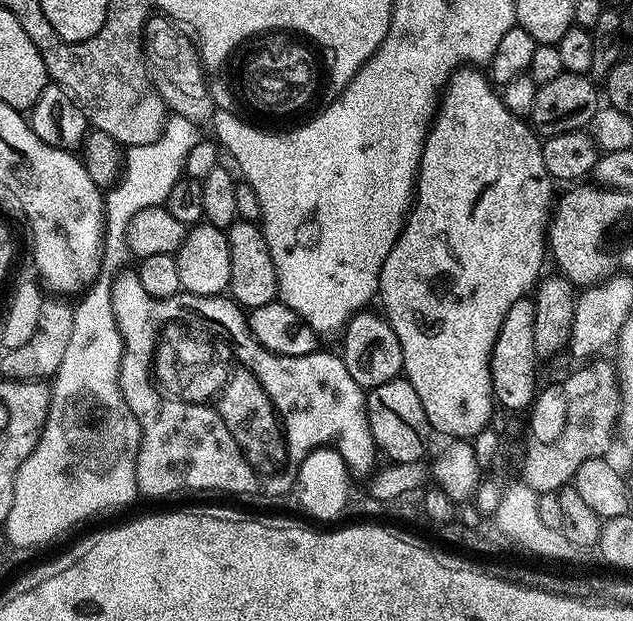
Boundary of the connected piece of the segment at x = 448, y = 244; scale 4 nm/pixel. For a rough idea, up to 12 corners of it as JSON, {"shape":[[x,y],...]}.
{"shape":[[462,68],[379,303],[434,432],[490,426],[547,263],[542,140]]}

